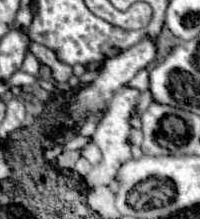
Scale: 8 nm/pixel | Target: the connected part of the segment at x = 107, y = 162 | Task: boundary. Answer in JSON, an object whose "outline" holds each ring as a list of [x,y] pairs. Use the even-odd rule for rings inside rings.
{"outline":[[[119,89],[99,119],[95,135],[91,137],[103,153],[101,169],[109,171],[111,175],[119,171],[123,161],[131,159],[129,133],[133,127],[129,121],[135,115],[139,95],[141,93],[137,89]]]}

